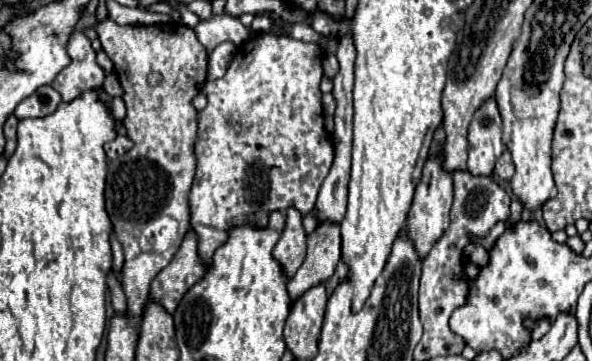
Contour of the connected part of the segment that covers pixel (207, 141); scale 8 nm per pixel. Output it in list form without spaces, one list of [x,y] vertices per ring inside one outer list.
[[[257,33],[255,37],[251,37],[247,41],[247,47],[245,45],[239,47],[239,51],[235,53],[235,57],[229,65],[229,71],[221,79],[207,81],[203,85],[203,93],[207,97],[207,107],[203,111],[199,111],[199,133],[197,133],[197,141],[195,141],[197,173],[193,179],[189,205],[191,205],[191,227],[199,235],[199,253],[201,253],[201,261],[205,261],[205,265],[209,265],[209,257],[215,253],[217,245],[225,243],[225,225],[233,225],[233,221],[241,221],[241,217],[253,217],[253,221],[261,221],[261,225],[265,225],[265,217],[273,209],[285,211],[287,207],[297,207],[305,215],[315,207],[317,193],[321,189],[321,181],[327,177],[327,173],[333,165],[333,157],[335,157],[331,135],[323,127],[323,107],[321,107],[321,91],[319,91],[319,81],[323,77],[321,59],[323,59],[323,51],[319,49],[317,43],[303,43],[297,39],[287,39],[283,35],[271,35],[271,33],[259,35]]]

